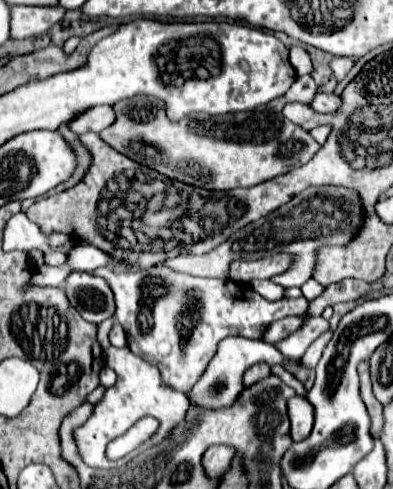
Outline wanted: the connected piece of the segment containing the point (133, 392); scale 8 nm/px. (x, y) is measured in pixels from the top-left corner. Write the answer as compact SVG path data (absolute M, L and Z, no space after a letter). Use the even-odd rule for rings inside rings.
M116 347L104 349L104 363L110 369L114 369L118 379L110 389L106 389L104 397L94 405L92 415L86 419L86 423L76 427L72 435L74 435L74 441L80 441L78 453L80 453L80 457L82 457L82 461L86 465L96 467L96 469L114 469L114 467L126 465L128 461L132 461L134 457L138 457L140 453L144 453L146 449L158 445L164 437L168 437L174 431L174 427L186 419L188 399L186 399L184 393L178 393L178 391L174 391L170 387L162 387L158 369L154 365L150 365L148 361L144 361L142 357L130 353L128 349L116 349ZM146 415L156 417L160 421L160 429L156 431L156 435L150 441L146 441L144 445L140 445L140 449L132 451L130 455L126 455L120 461L106 459L104 449L106 449L108 441L124 435L138 419L142 419Z

